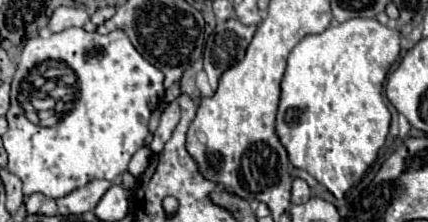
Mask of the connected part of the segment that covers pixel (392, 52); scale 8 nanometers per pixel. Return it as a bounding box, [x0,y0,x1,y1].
[277,18,399,198]

